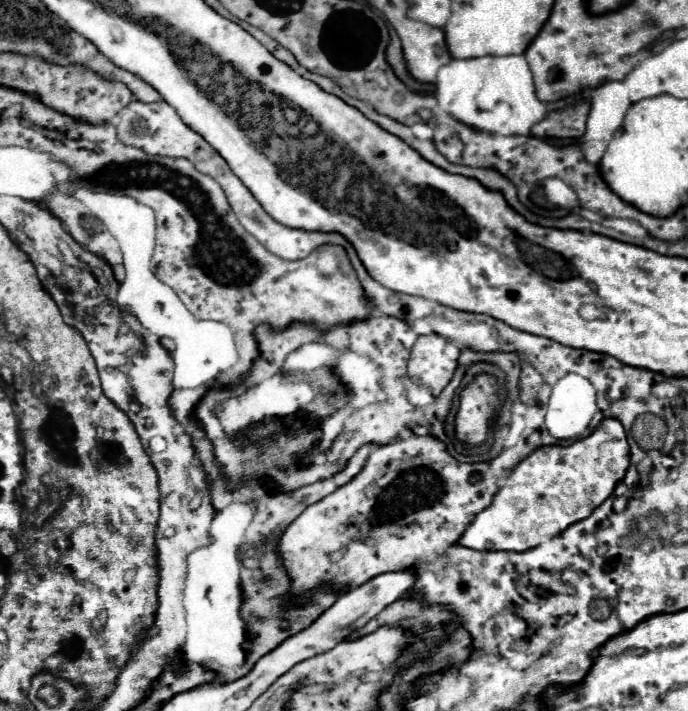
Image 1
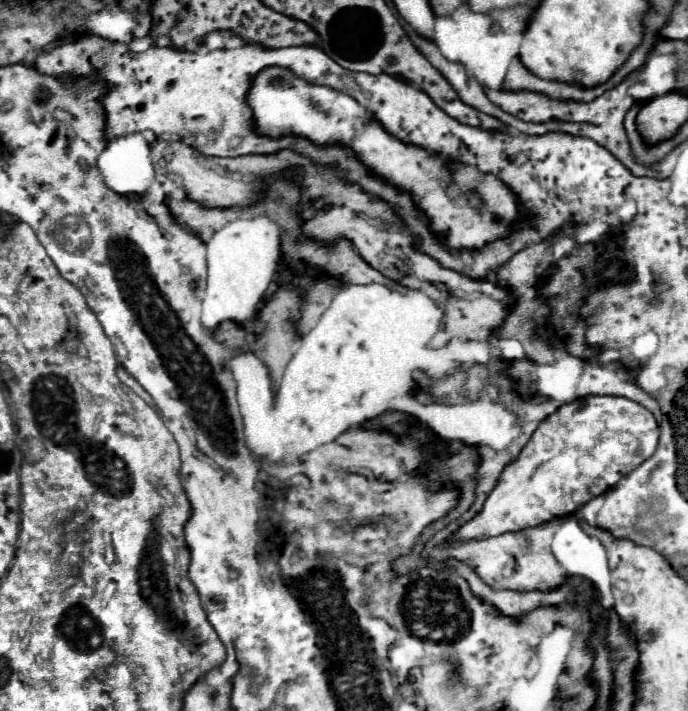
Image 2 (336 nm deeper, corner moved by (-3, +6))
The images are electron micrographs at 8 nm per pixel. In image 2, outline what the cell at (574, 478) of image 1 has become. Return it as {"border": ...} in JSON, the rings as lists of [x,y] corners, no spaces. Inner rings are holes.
{"border":[[[591,395],[561,405],[553,415],[541,421],[541,425],[531,435],[529,443],[523,447],[519,457],[501,471],[497,485],[485,499],[481,511],[471,521],[463,523],[447,539],[447,545],[457,547],[461,543],[473,541],[475,537],[497,537],[499,533],[529,529],[549,523],[557,517],[571,515],[591,499],[615,487],[625,475],[629,475],[635,467],[647,461],[655,453],[657,441],[659,441],[659,425],[655,417],[645,407],[641,407],[635,401],[629,401],[627,397]]]}

